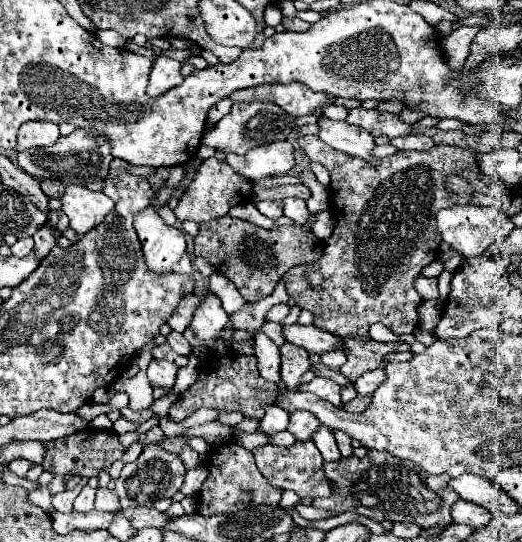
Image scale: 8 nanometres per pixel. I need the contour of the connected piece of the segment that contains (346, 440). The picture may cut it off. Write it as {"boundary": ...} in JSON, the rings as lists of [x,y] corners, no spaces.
{"boundary":[[[334,432],[336,436],[336,442],[338,442],[338,450],[342,456],[352,456],[352,440],[348,434],[342,434],[342,432]]]}

